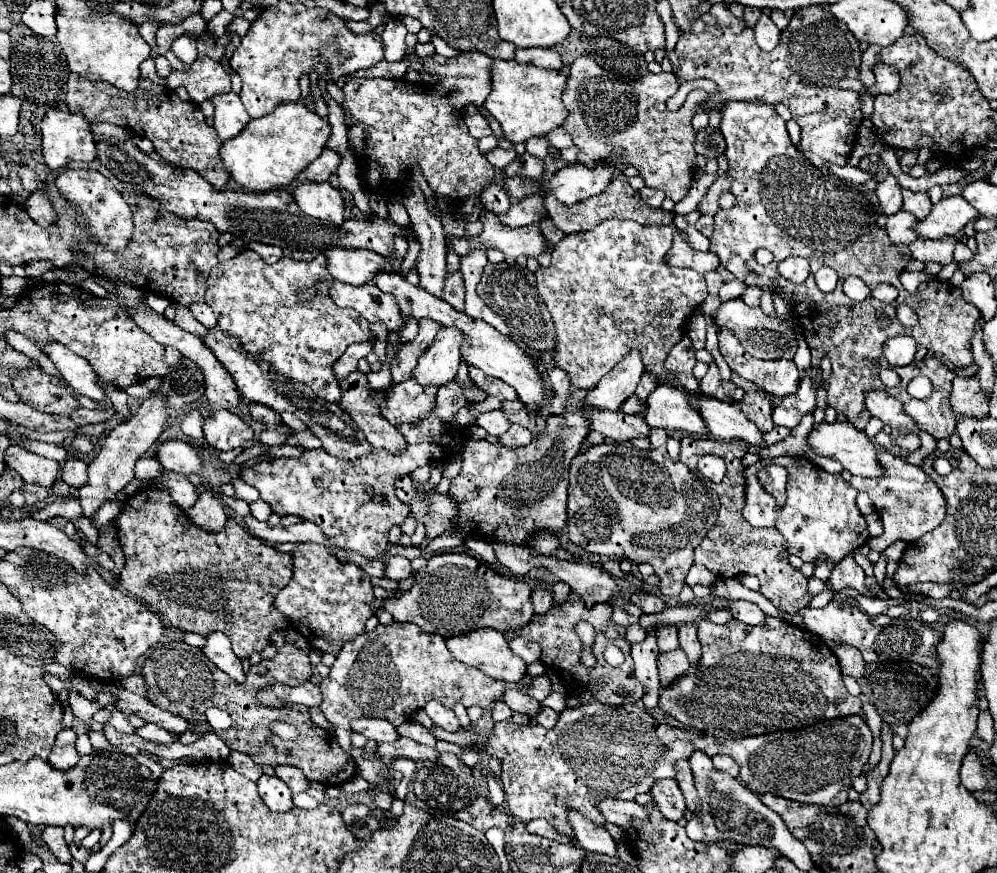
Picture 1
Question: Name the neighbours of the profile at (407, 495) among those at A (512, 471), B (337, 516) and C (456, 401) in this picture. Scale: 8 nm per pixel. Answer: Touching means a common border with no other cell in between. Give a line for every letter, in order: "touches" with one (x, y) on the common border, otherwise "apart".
A: touches (457, 507)
B: touches (397, 496)
C: apart

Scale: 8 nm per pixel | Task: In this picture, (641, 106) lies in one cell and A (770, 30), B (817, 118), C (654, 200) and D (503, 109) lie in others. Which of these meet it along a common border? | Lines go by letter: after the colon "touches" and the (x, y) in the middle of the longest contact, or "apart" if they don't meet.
A: apart
B: touches (701, 103)
C: touches (657, 189)
D: touches (562, 102)

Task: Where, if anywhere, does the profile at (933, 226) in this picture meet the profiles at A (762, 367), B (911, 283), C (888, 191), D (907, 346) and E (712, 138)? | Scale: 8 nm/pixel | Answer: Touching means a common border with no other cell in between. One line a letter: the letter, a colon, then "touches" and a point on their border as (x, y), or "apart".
A: apart
B: apart
C: apart
D: apart
E: apart

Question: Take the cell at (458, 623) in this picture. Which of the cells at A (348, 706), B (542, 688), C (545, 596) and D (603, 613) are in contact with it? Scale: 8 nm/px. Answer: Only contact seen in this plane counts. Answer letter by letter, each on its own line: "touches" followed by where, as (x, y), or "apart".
A: touches (420, 628)
B: apart
C: touches (531, 599)
D: touches (520, 626)

